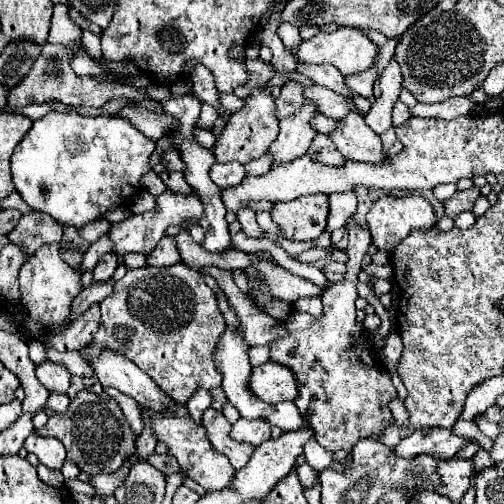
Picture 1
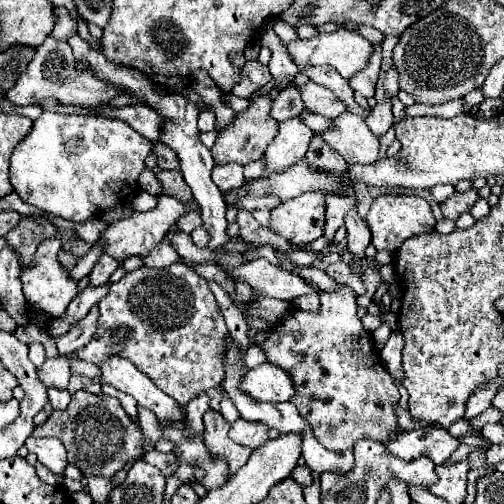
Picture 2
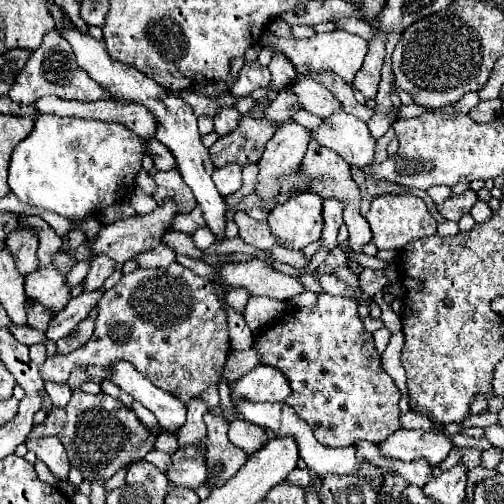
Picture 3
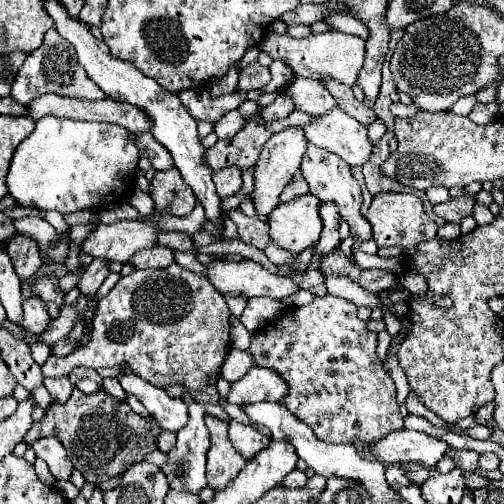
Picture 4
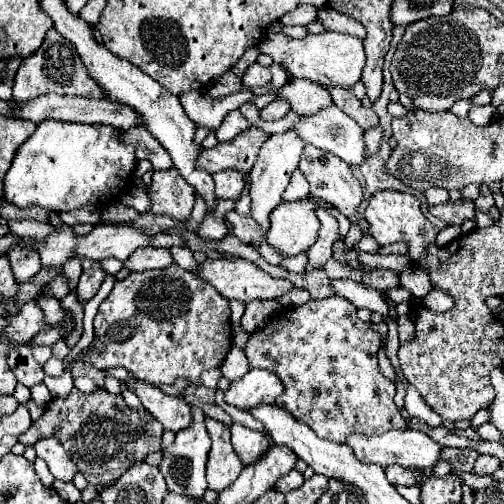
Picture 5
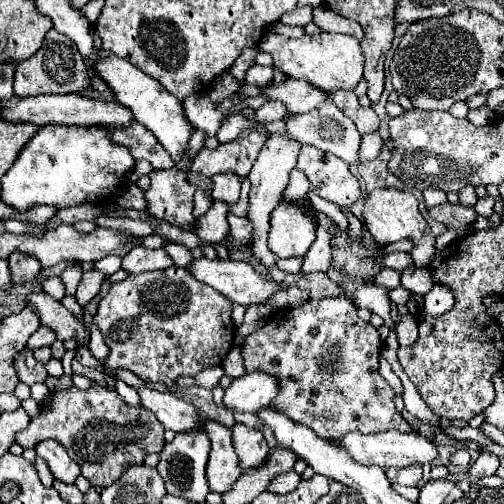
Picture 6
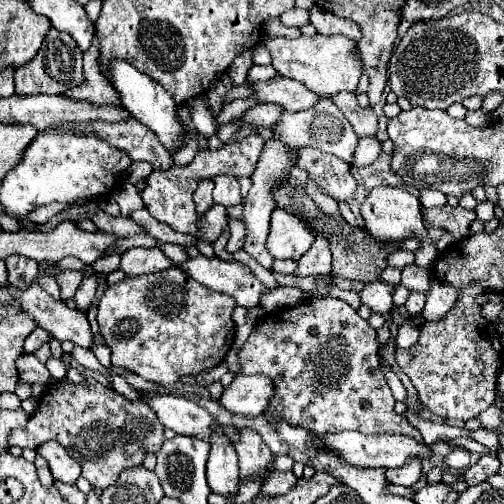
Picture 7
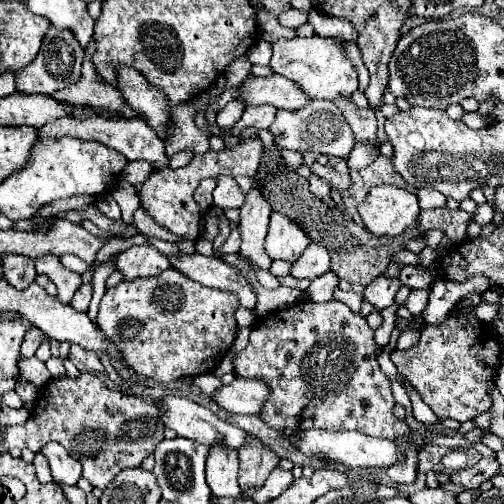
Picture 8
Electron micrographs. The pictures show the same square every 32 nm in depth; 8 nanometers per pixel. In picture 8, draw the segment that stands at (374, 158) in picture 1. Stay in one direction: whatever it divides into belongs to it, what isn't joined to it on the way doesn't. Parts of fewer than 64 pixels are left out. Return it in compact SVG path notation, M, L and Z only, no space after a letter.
M314 100L312 104L308 104L308 108L300 108L296 112L278 110L276 122L270 126L270 132L274 134L274 142L286 150L294 150L294 152L314 150L314 152L338 156L344 160L350 158L350 152L356 144L352 128L348 126L342 112L336 108L332 100Z

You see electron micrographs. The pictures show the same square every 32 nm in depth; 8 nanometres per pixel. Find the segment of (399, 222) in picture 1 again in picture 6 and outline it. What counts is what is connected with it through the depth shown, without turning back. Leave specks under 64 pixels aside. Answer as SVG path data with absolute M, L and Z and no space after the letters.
M382 188L382 190L374 190L368 194L366 204L364 204L364 222L366 222L366 230L374 236L374 240L380 246L398 242L398 240L412 240L414 248L410 250L410 256L414 260L416 266L424 266L428 264L428 256L432 256L432 248L436 242L436 236L430 230L430 224L424 220L420 208L418 208L418 198L410 192L404 190L394 190L394 188Z

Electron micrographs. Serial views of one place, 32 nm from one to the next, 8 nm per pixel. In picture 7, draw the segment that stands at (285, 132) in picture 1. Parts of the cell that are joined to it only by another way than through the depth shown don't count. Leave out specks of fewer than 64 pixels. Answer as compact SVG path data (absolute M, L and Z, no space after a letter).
M274 136L270 140L266 140L266 144L262 148L262 154L260 154L260 158L256 162L256 168L254 168L254 172L250 176L252 188L250 188L248 196L246 196L246 206L244 206L244 216L242 216L242 220L246 222L246 228L248 228L244 250L250 256L254 256L268 270L274 264L274 258L266 248L266 236L268 236L268 228L270 228L270 214L276 208L276 190L284 184L284 180L288 180L288 172L296 164L296 160L294 160L296 154L298 154L296 148L284 144L280 138Z

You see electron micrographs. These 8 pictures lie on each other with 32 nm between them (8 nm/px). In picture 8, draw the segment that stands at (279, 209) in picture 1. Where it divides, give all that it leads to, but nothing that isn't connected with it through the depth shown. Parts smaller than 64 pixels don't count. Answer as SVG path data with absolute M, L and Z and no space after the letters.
M272 212L270 228L266 236L266 252L272 256L272 260L288 260L296 262L302 252L310 246L310 236L304 232L304 228L288 218L282 212Z

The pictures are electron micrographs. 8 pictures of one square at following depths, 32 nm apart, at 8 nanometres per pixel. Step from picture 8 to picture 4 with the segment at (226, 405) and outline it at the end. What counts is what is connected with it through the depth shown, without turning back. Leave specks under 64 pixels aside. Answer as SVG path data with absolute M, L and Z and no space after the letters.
M254 366L248 374L234 382L228 394L230 404L254 404L254 402L278 402L288 394L288 384L272 368Z

